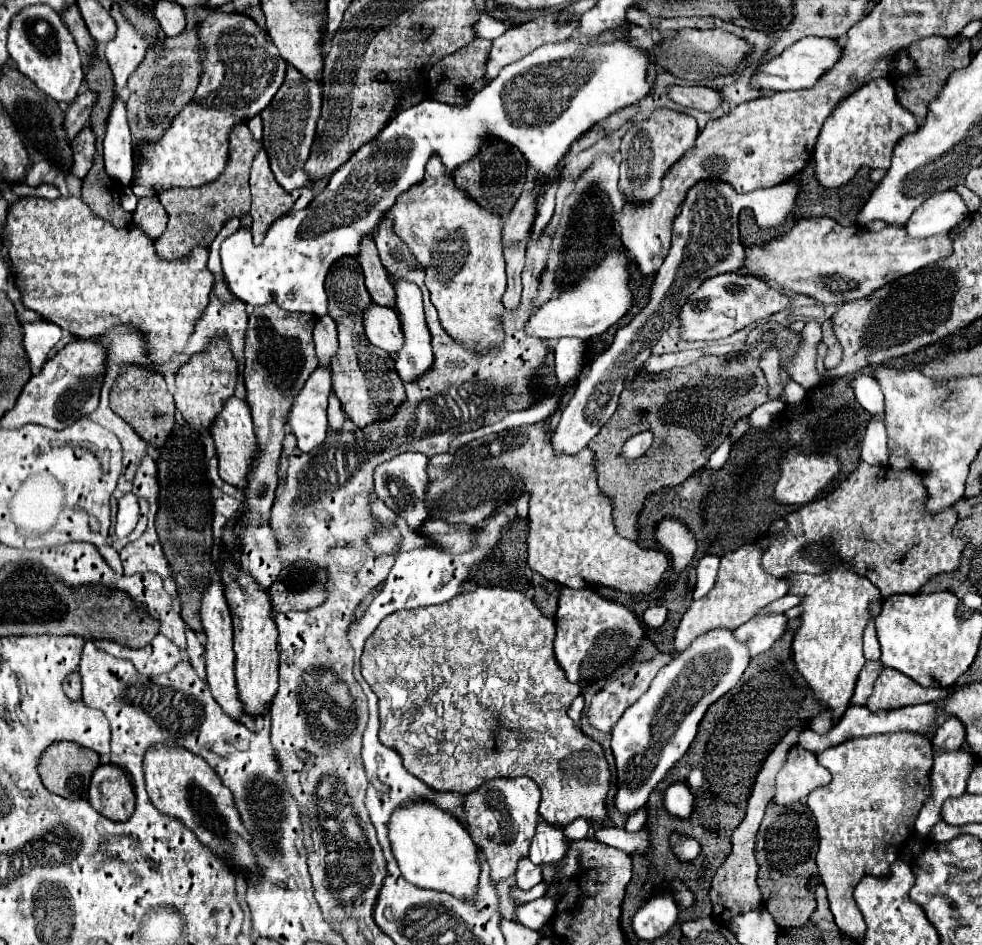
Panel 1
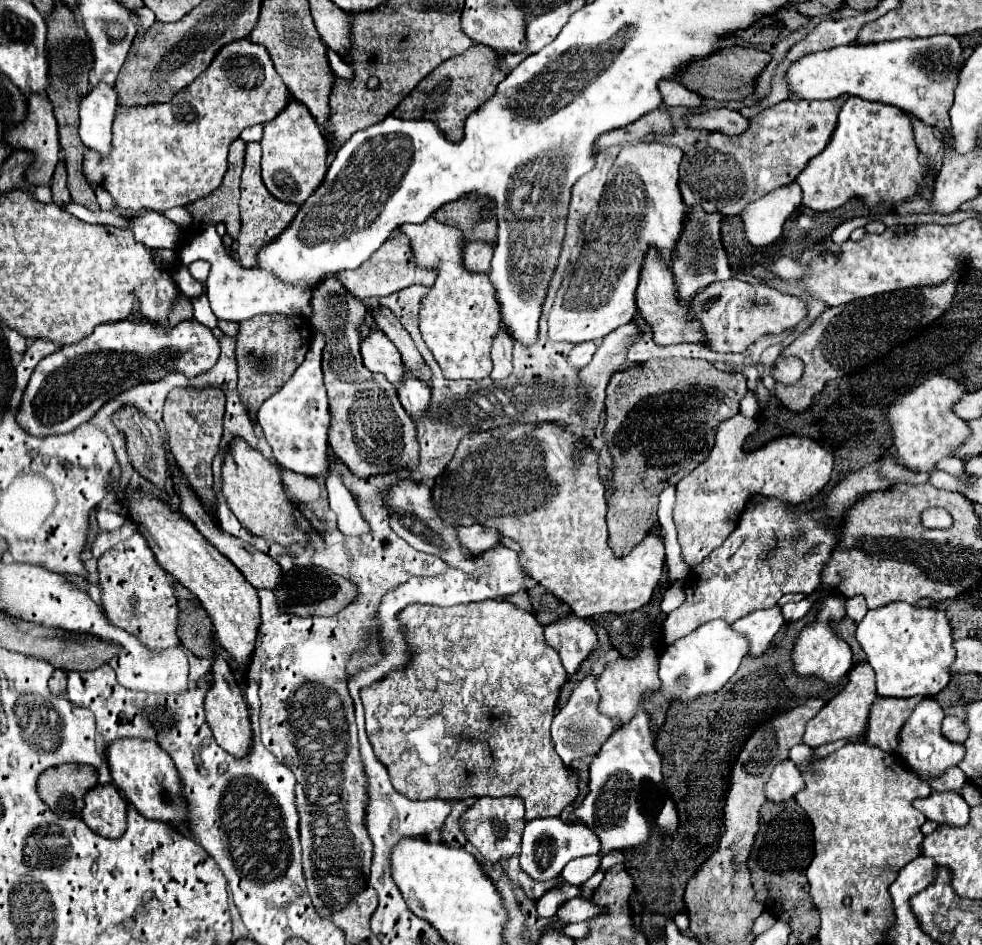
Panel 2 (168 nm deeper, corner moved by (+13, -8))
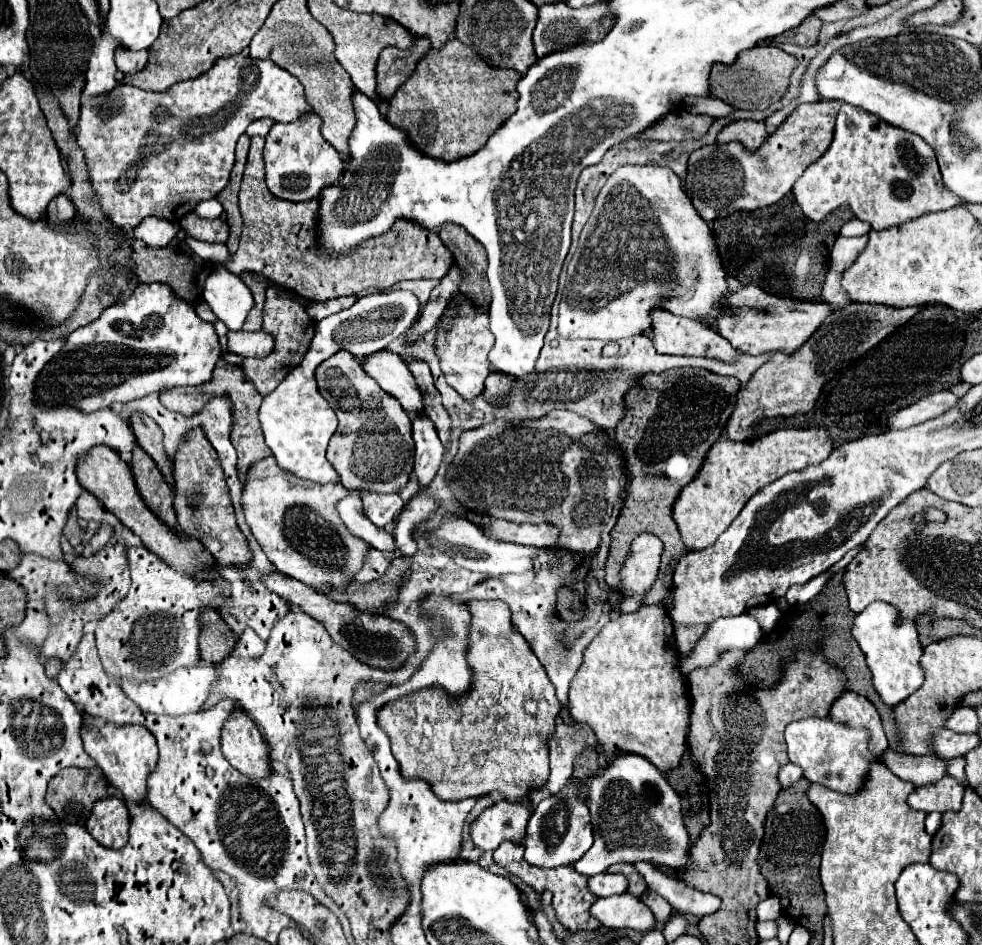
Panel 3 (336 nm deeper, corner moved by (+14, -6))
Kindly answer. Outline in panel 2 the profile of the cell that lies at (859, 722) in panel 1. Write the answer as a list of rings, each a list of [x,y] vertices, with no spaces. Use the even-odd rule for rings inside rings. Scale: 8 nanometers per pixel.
[[[925,699],[917,705],[917,709],[911,713],[909,721],[905,723],[903,731],[901,731],[901,741],[899,741],[899,755],[913,767],[919,769],[931,777],[939,777],[943,771],[947,771],[949,767],[955,767],[963,755],[965,755],[965,747],[959,743],[953,743],[949,739],[943,739],[945,735],[941,733],[941,723],[945,719],[943,709],[937,705],[935,699]]]

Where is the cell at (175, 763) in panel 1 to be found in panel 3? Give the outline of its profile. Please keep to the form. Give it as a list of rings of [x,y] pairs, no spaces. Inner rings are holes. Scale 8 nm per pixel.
[[[84,719],[82,741],[86,753],[104,771],[106,779],[124,793],[126,801],[138,803],[146,797],[148,775],[158,765],[158,747],[154,735],[140,725],[108,725],[108,721]]]

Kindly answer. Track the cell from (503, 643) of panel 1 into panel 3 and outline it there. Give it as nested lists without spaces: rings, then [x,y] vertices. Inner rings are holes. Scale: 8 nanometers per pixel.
[[[470,601],[466,605],[468,605],[470,615],[472,615],[470,635],[468,635],[468,653],[466,653],[466,663],[468,663],[468,667],[472,671],[470,689],[466,693],[462,693],[458,699],[450,697],[444,689],[438,689],[438,685],[432,685],[432,687],[426,687],[426,689],[402,695],[396,701],[390,701],[390,703],[386,703],[384,707],[380,707],[376,711],[376,723],[390,737],[392,755],[394,755],[394,759],[400,765],[402,777],[426,781],[440,799],[444,799],[444,801],[458,801],[458,799],[468,799],[468,797],[484,797],[490,791],[498,791],[498,793],[504,795],[506,801],[510,801],[510,803],[522,803],[522,805],[530,807],[530,791],[540,789],[548,781],[548,739],[550,739],[552,729],[556,725],[556,715],[560,713],[560,703],[556,701],[554,685],[548,679],[546,669],[538,661],[538,657],[534,655],[534,651],[530,649],[530,645],[526,643],[526,639],[514,629],[514,625],[510,621],[512,613],[510,613],[508,605],[504,601]]]

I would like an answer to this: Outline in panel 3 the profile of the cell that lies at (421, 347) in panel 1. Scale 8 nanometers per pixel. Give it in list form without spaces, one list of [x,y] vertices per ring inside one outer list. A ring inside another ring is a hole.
[[[412,413],[410,417],[412,417],[412,435],[416,443],[416,461],[414,461],[416,477],[420,485],[428,485],[440,467],[444,447],[438,439],[436,427],[432,425],[432,419],[426,413]]]

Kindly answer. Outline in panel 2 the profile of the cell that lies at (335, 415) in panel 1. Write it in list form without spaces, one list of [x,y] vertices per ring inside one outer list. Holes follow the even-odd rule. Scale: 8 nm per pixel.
[[[331,453],[331,475],[327,477],[327,493],[329,493],[329,507],[337,515],[339,531],[345,535],[365,535],[369,531],[369,523],[363,519],[357,501],[343,485],[341,469],[333,453]]]

